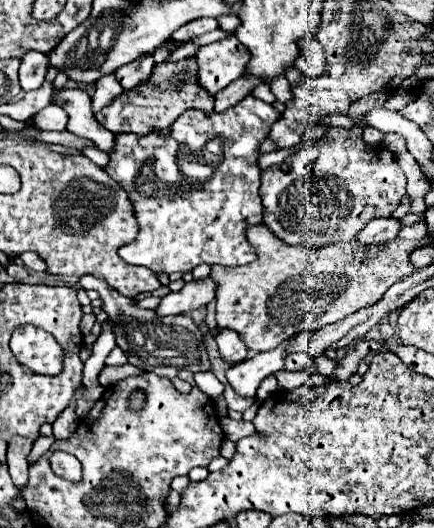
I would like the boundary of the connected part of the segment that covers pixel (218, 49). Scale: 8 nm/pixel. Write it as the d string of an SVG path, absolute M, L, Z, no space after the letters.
M235 35L201 47L197 51L201 85L211 95L215 95L217 91L225 89L231 81L245 75L249 59L249 49Z

